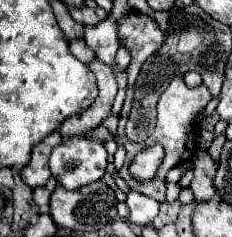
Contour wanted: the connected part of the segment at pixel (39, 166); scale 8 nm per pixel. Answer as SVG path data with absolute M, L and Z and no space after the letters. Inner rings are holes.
M53 132L49 134L43 142L39 142L35 148L33 148L33 156L31 156L31 162L21 170L21 178L27 186L31 188L37 188L37 186L45 186L51 172L49 172L49 156L51 156L51 150L55 146L59 146L63 142L61 134L59 132Z

